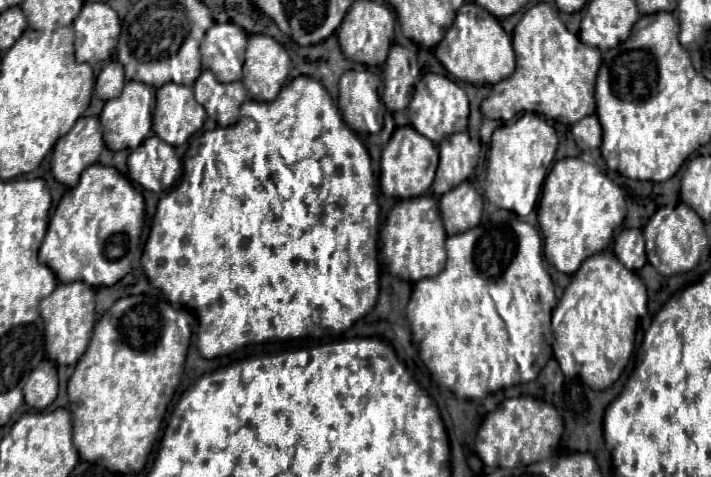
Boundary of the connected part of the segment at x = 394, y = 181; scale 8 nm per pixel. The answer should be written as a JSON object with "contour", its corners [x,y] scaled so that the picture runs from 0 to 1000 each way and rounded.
{"contour":[[[578,262],[558,266],[550,296],[541,304],[534,335],[533,388],[539,409],[556,417],[578,417],[603,400],[615,358],[617,317],[603,291],[581,275]]]}

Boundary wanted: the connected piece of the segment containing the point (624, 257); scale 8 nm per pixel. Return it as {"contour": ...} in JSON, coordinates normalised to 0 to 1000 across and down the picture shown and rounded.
{"contour":[[[876,480],[865,497],[862,526],[865,526],[868,543],[887,568],[899,568],[910,551],[907,505],[904,505],[902,480]]]}

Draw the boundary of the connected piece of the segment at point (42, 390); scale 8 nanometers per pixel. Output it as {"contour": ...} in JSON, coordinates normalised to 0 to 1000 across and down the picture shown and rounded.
{"contour":[[[60,753],[46,774],[46,782],[41,786],[41,795],[32,811],[35,845],[49,857],[63,857],[77,841],[80,816],[83,816],[80,765],[72,753]]]}

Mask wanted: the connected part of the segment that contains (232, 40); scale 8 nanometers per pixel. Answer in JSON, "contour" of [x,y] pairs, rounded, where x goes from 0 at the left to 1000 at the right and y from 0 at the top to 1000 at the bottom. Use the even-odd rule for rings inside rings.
{"contour":[[[302,48],[283,82],[283,132],[305,157],[311,174],[339,166],[347,69],[331,48]]]}

